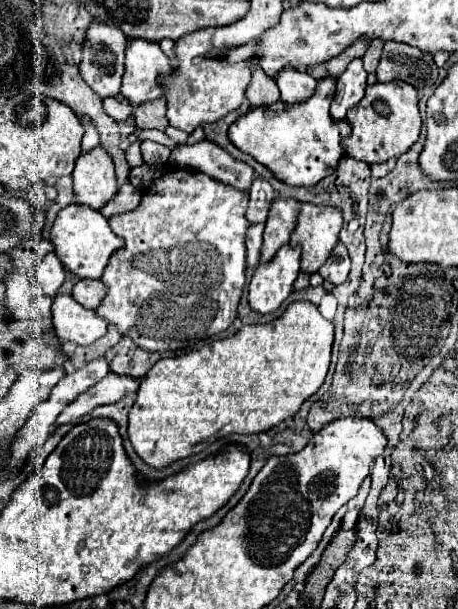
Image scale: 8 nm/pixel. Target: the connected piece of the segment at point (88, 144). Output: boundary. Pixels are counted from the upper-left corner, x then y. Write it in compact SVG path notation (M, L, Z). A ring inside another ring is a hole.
M81 118L81 122L83 122L83 128L85 128L81 150L87 152L87 150L91 150L91 148L95 148L99 144L99 130L95 130L95 124L89 122L89 118Z

